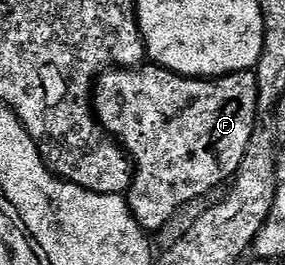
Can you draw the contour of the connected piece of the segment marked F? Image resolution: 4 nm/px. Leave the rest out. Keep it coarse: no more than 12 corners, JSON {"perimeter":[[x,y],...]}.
{"perimeter":[[116,67],[100,127],[131,156],[144,231],[234,180],[254,70]]}

